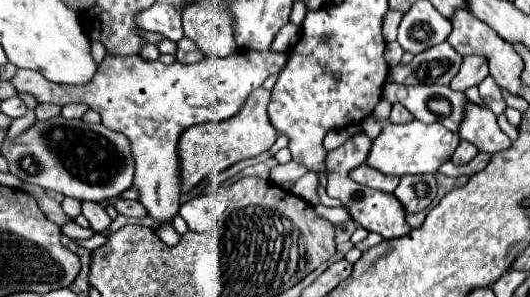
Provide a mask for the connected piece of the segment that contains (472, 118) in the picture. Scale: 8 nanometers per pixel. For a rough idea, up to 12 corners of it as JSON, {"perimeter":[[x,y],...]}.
{"perimeter":[[466,104],[460,138],[486,154],[510,146],[496,114]]}

